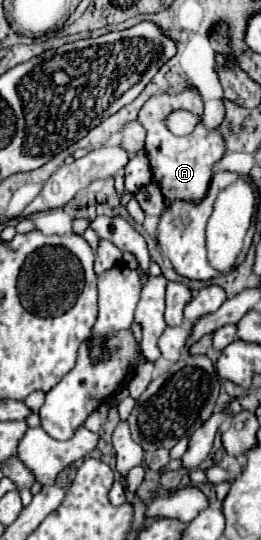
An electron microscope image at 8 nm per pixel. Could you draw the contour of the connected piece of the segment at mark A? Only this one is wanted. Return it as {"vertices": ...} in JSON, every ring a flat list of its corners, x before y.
{"vertices":[[188,86,178,94,154,94,138,112,138,122,146,128,146,154,150,160,152,178,160,186,164,198,170,202,178,198,186,202,202,202,208,192,214,168,226,152,226,142,218,131,204,128,202,122,196,124,192,134,184,138,174,136,166,128,166,118,174,110,188,110,194,116,202,118,204,108,202,108,202,98,198,90,194,86]]}

